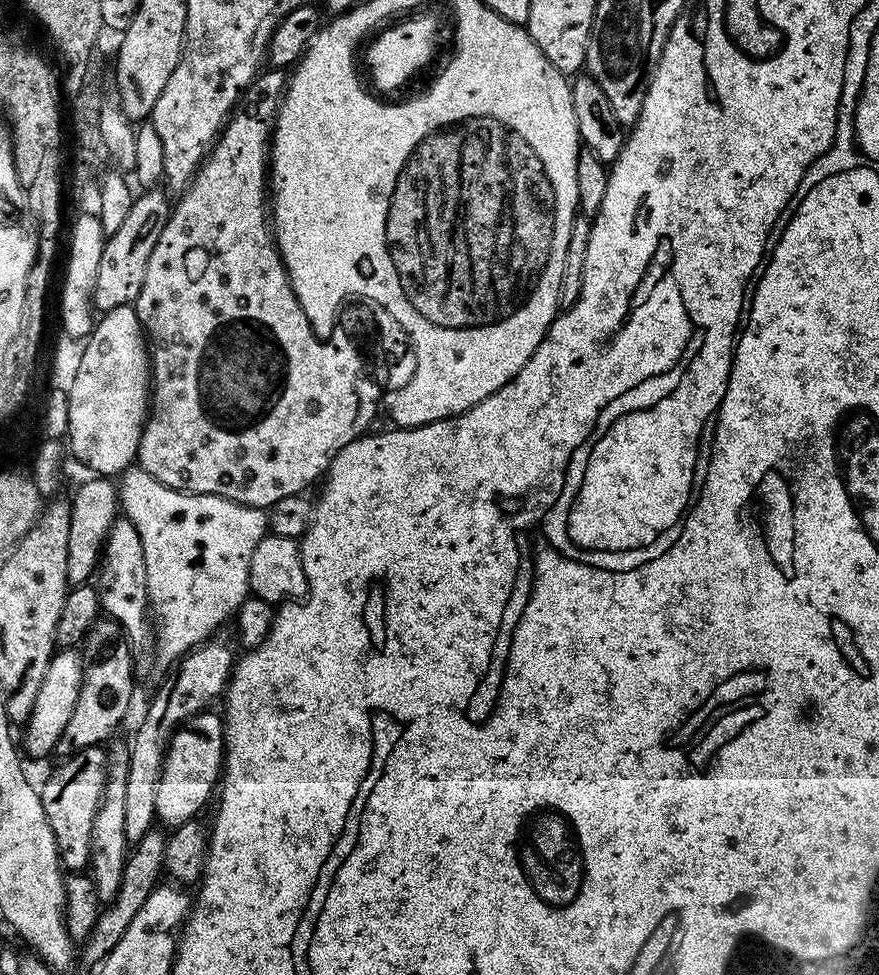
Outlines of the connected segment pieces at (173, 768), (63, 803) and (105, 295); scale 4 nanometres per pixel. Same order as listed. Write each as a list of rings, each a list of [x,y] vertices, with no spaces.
[[[205,710],[202,712],[197,712],[191,717],[188,721],[185,721],[180,727],[177,728],[175,735],[172,736],[171,742],[168,744],[167,754],[164,756],[163,762],[163,772],[159,776],[158,790],[155,791],[155,810],[157,819],[163,824],[167,825],[165,827],[173,828],[180,825],[184,821],[195,819],[200,813],[198,813],[206,804],[212,790],[215,791],[215,788],[218,784],[219,776],[222,772],[222,763],[223,763],[223,748],[224,748],[224,724],[223,717],[219,713],[212,713],[212,710]]]
[[[103,747],[84,748],[73,752],[71,756],[61,759],[60,765],[48,776],[48,781],[39,785],[42,810],[46,810],[46,822],[54,832],[56,845],[60,851],[60,863],[68,870],[88,868],[88,847],[90,830],[94,814],[104,795],[104,777],[106,775],[106,752]]]
[[[152,186],[141,192],[144,193],[133,199],[122,226],[118,226],[118,230],[114,230],[114,234],[104,241],[102,263],[98,266],[98,278],[94,282],[92,295],[92,303],[101,313],[131,305],[138,298],[142,281],[146,279],[146,262],[150,262],[150,254],[154,246],[158,246],[158,234],[162,234],[168,221],[169,193],[160,186]]]

